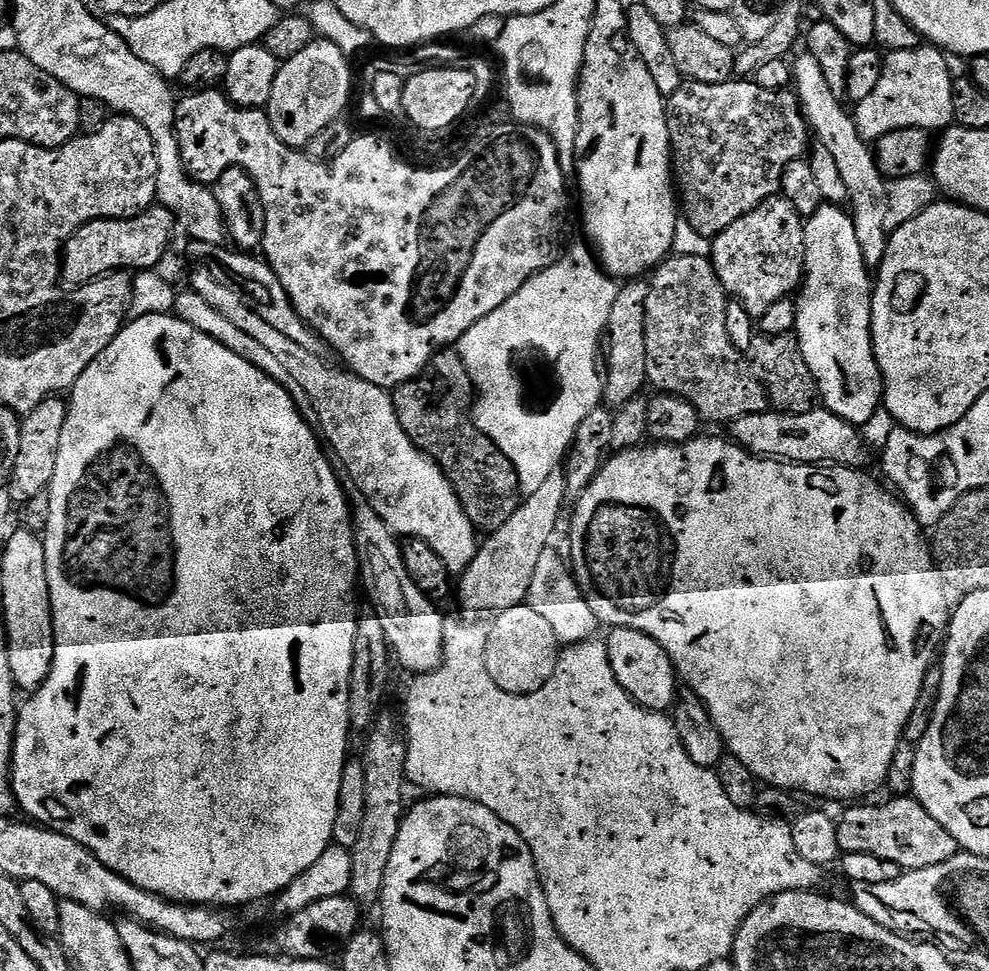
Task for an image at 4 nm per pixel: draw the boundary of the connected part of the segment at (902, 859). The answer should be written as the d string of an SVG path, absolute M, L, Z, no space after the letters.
M888 798L885 804L860 802L844 817L839 817L836 829L841 853L874 854L874 858L886 858L900 869L913 872L926 866L939 866L960 855L962 849L954 834L937 822L914 798Z

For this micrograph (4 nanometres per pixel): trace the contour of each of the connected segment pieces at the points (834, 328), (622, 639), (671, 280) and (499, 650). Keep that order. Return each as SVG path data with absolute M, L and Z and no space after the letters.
M825 202L815 214L805 219L804 279L796 300L798 322L794 335L800 344L802 358L806 358L806 366L810 366L810 374L814 374L818 382L823 407L838 414L838 418L861 426L882 404L880 366L872 349L874 280L870 275L868 263L862 258L862 246L858 246L858 234L854 234L851 215L841 208L831 202Z
M614 628L607 633L606 643L610 654L610 670L614 670L614 678L638 702L643 708L649 708L655 712L667 713L675 705L678 695L678 677L672 660L650 638L650 634L642 634L642 630L630 630L629 628Z
M669 255L668 259L651 273L646 298L646 374L648 384L656 387L657 393L686 398L698 410L701 421L712 424L731 425L746 414L767 412L770 408L768 391L756 376L749 357L730 342L726 330L726 306L729 295L725 292L718 274L712 269L712 261L704 256Z
M527 602L514 606L505 612L495 613L492 629L486 632L488 641L486 642L486 670L490 670L490 678L502 686L510 694L534 694L534 690L542 690L546 682L556 672L556 663L560 660L562 651L561 642L555 637L554 629L550 626L541 614L532 610Z

